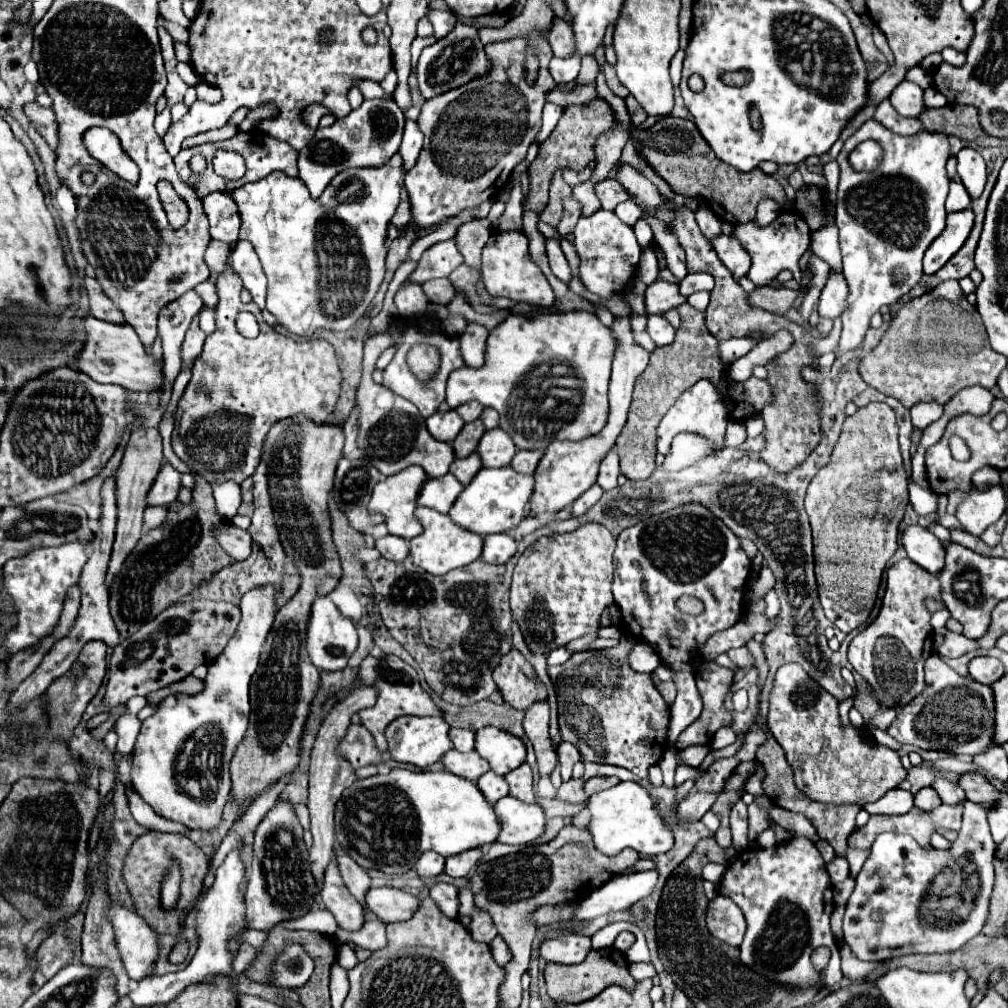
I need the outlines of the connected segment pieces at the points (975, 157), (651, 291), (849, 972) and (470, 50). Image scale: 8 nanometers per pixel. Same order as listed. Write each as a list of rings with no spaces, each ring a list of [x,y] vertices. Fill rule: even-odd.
[[[963,148],[961,154],[957,156],[957,160],[959,160],[957,172],[961,176],[963,186],[967,188],[969,196],[973,200],[979,198],[983,194],[983,188],[985,188],[985,182],[987,182],[987,166],[985,166],[985,160],[973,148]]]
[[[657,280],[651,286],[647,286],[647,292],[645,292],[647,314],[665,314],[685,302],[687,298],[679,292],[677,284]]]
[[[841,944],[841,966],[843,966],[843,974],[847,978],[861,980],[861,978],[865,978],[867,972],[871,972],[873,968],[879,968],[881,962],[863,962],[853,956],[853,952],[849,950],[847,944]]]
[[[457,24],[447,38],[435,42],[433,46],[427,46],[421,52],[419,58],[419,68],[417,68],[417,80],[419,80],[419,92],[425,100],[439,96],[443,92],[449,92],[453,88],[465,86],[471,80],[483,78],[491,72],[491,60],[485,54],[485,46],[479,40],[479,32],[475,26],[465,26]]]

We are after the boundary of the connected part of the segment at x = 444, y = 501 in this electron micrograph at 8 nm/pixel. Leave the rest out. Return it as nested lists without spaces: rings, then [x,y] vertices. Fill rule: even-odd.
[[[445,474],[441,478],[429,478],[419,494],[419,506],[427,506],[441,514],[447,514],[461,492],[463,484],[453,474]]]

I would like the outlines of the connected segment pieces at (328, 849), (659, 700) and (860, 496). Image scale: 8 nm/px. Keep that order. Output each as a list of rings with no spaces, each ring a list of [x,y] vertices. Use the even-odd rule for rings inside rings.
[[[359,686],[359,688],[355,688],[355,692],[351,692],[343,700],[335,702],[335,706],[329,712],[329,716],[323,720],[323,726],[319,730],[315,748],[311,752],[311,766],[309,766],[309,812],[311,812],[313,848],[309,850],[309,862],[311,862],[311,870],[313,870],[317,880],[323,878],[323,870],[325,870],[327,862],[331,860],[333,846],[335,846],[335,828],[333,828],[335,804],[341,798],[343,790],[357,780],[355,770],[351,768],[347,758],[339,754],[337,748],[339,748],[339,742],[347,734],[347,728],[351,724],[351,716],[357,714],[359,710],[375,706],[375,700],[377,700],[377,688],[373,688],[373,686]]]
[[[627,634],[621,644],[611,650],[577,652],[563,666],[551,666],[549,676],[557,688],[559,728],[563,740],[575,744],[589,762],[613,764],[631,770],[639,778],[647,778],[649,766],[657,764],[667,740],[669,706],[657,692],[649,674],[637,674],[629,668],[627,656],[635,640]],[[573,668],[577,674],[573,676]],[[571,672],[571,676],[563,676]]]
[[[871,402],[845,420],[841,438],[831,454],[829,464],[815,474],[807,488],[805,512],[813,530],[813,556],[819,600],[825,616],[843,634],[849,634],[851,630],[867,622],[877,600],[883,570],[899,546],[895,532],[895,466],[901,466],[895,412],[887,404]]]

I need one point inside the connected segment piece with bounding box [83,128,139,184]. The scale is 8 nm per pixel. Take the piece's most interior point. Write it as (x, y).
(103, 145)

